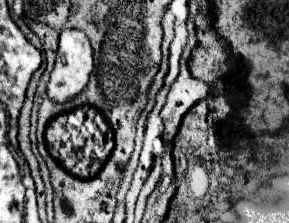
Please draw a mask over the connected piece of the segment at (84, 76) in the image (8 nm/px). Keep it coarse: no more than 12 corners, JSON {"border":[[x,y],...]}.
{"border":[[62,30],[46,94],[76,98],[94,70],[92,48],[80,30]]}

